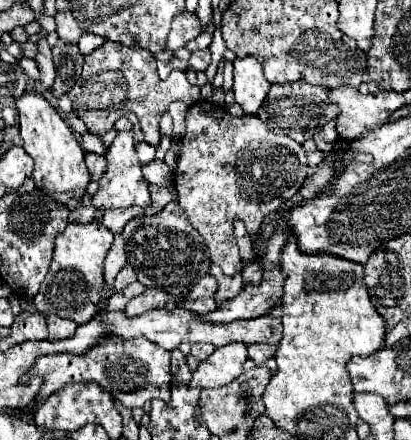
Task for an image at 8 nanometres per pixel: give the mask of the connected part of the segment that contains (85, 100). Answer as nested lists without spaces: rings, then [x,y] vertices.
[[[105,42],[101,48],[85,56],[85,66],[69,90],[69,98],[77,116],[85,122],[89,134],[103,136],[107,134],[113,124],[133,112],[139,118],[145,142],[151,146],[159,146],[161,132],[159,132],[159,114],[167,110],[173,100],[183,100],[195,104],[201,94],[199,86],[191,86],[185,78],[185,72],[173,70],[169,80],[159,80],[157,76],[157,60],[149,50],[139,50],[135,46],[121,46],[117,42]]]

